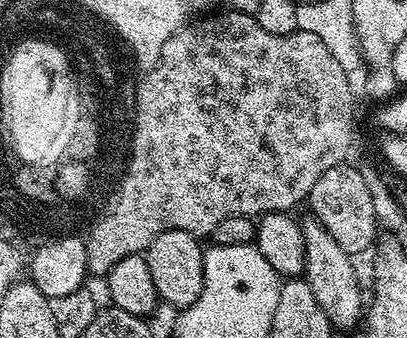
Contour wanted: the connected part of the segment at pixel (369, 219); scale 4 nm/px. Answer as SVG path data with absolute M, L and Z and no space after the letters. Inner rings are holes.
M348 161L339 163L318 177L306 200L310 214L322 221L322 225L326 225L326 233L330 233L339 247L346 249L346 253L353 257L359 257L375 241L378 232L375 209L365 180L356 165Z

